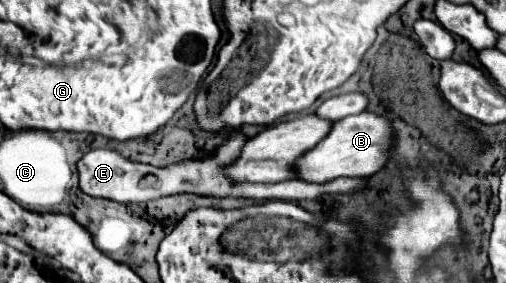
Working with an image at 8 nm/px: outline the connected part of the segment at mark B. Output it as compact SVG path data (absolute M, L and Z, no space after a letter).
M362 112L362 114L348 116L332 124L328 136L324 136L320 146L296 158L296 164L292 164L292 168L298 180L310 182L310 184L326 184L342 176L344 178L368 178L386 164L392 144L394 144L394 130L390 122L372 112Z

